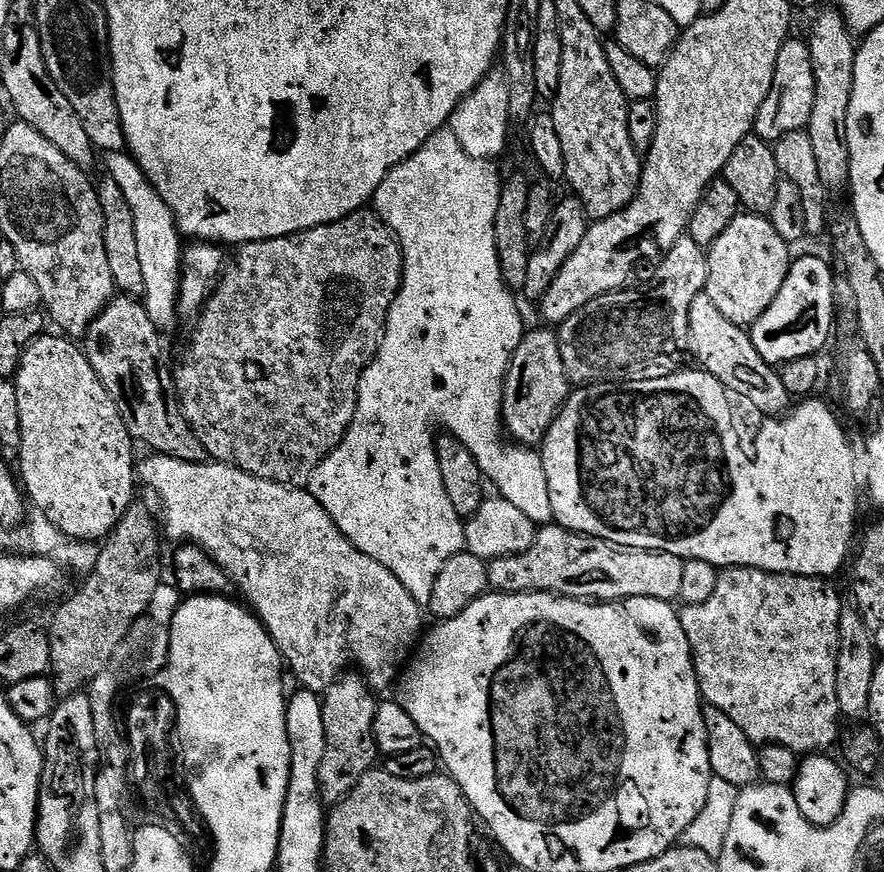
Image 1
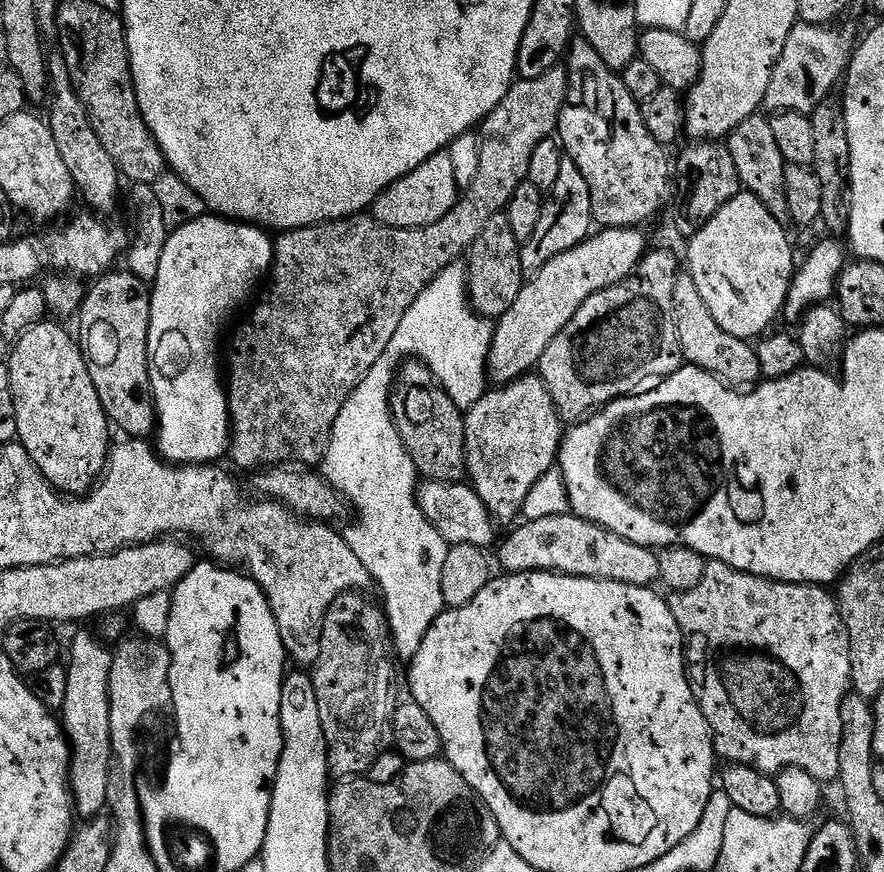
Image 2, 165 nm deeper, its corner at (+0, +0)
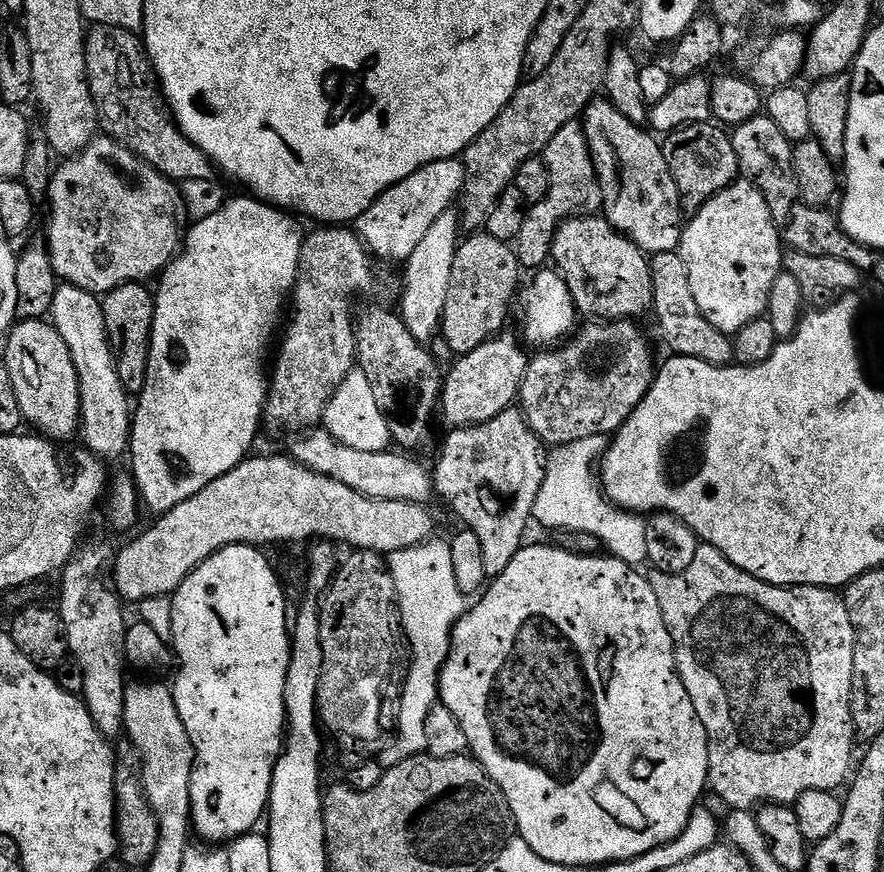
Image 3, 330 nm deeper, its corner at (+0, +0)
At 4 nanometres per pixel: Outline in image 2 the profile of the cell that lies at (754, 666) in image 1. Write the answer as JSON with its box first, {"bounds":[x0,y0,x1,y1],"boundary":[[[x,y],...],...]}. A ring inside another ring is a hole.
{"bounds":[667,560,852,782],"boundary":[[[717,560],[708,561],[702,582],[689,592],[674,592],[667,597],[674,622],[678,622],[680,633],[684,636],[684,650],[688,665],[688,678],[692,682],[692,693],[712,731],[712,747],[715,755],[728,764],[744,764],[757,768],[760,772],[775,774],[784,768],[798,766],[806,774],[814,774],[821,782],[835,781],[840,775],[838,750],[842,746],[842,702],[849,695],[852,682],[852,663],[850,662],[850,634],[840,613],[837,597],[832,596],[827,587],[814,584],[783,584],[777,580],[767,580],[754,574],[734,570]]]}

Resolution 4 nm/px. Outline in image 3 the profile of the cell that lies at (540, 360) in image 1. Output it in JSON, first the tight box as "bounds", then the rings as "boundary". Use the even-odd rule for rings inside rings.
{"bounds":[430,406,549,578],"boundary":[[[513,406],[498,414],[498,418],[490,418],[485,424],[475,424],[469,428],[454,428],[447,433],[444,449],[436,460],[436,469],[430,475],[434,492],[452,507],[452,512],[461,520],[463,527],[469,532],[478,534],[478,542],[482,542],[482,563],[489,578],[494,578],[510,566],[514,554],[525,543],[524,531],[533,523],[532,511],[534,502],[538,502],[538,490],[542,490],[542,482],[546,478],[549,449],[544,441],[530,430],[524,413]]]}

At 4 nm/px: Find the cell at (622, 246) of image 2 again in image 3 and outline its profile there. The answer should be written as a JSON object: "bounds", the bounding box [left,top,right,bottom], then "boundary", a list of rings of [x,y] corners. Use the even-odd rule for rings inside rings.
{"bounds":[438,330,530,429],"boundary":[[[505,330],[482,342],[478,350],[459,357],[449,372],[447,369],[442,380],[438,412],[442,420],[444,416],[449,429],[485,424],[517,403],[530,356],[520,349],[521,341],[516,341],[510,332]]]}

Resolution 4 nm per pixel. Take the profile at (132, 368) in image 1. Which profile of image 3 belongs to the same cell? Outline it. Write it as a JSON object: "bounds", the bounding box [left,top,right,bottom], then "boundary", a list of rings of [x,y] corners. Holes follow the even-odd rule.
{"bounds":[103,283,156,394],"boundary":[[[143,283],[123,284],[103,297],[104,321],[108,327],[108,345],[116,363],[118,378],[129,394],[139,394],[144,389],[148,369],[148,351],[152,341],[152,323],[156,302]]]}

